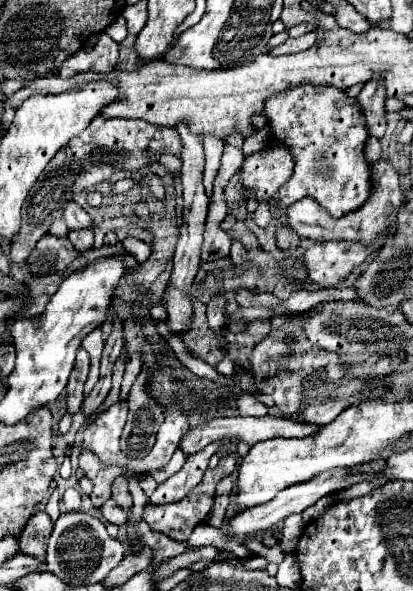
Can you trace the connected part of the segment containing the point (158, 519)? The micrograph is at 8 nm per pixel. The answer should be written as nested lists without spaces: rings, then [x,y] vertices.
[[[232,453],[226,455],[226,457],[222,457],[216,469],[206,469],[204,479],[190,491],[190,495],[186,495],[182,501],[172,503],[172,505],[154,505],[154,503],[146,503],[146,505],[144,505],[144,511],[142,511],[142,519],[150,525],[150,529],[162,531],[162,533],[170,535],[170,537],[176,539],[176,541],[188,539],[188,535],[192,533],[192,529],[194,529],[196,525],[200,525],[200,523],[208,517],[208,513],[210,513],[216,483],[218,483],[222,477],[230,475],[230,473],[236,469],[236,463],[238,463],[238,461],[236,461],[236,455],[232,455]]]

